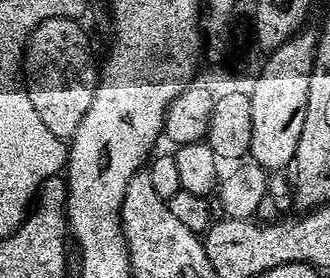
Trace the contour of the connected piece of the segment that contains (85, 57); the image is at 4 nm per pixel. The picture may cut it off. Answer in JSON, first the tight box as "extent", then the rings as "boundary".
{"extent":[22,16,98,141],"boundary":[[[51,16],[34,28],[28,36],[28,42],[24,45],[24,58],[22,61],[22,79],[24,89],[30,94],[30,103],[38,118],[50,129],[58,139],[67,141],[78,128],[78,122],[82,120],[82,114],[90,108],[90,102],[94,98],[94,90],[98,83],[98,60],[92,57],[92,44],[84,33],[79,19],[71,16]]]}

